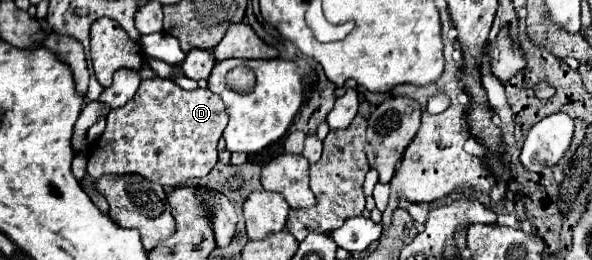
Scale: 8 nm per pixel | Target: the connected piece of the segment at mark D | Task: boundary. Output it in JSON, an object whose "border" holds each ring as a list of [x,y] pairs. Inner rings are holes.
{"border":[[[147,78],[141,80],[135,96],[121,108],[107,114],[107,128],[99,140],[95,140],[87,150],[87,174],[91,178],[101,178],[103,174],[139,174],[147,180],[161,184],[163,188],[183,186],[191,178],[207,176],[217,162],[217,142],[227,126],[227,112],[223,100],[209,90],[183,90],[173,80]]]}

